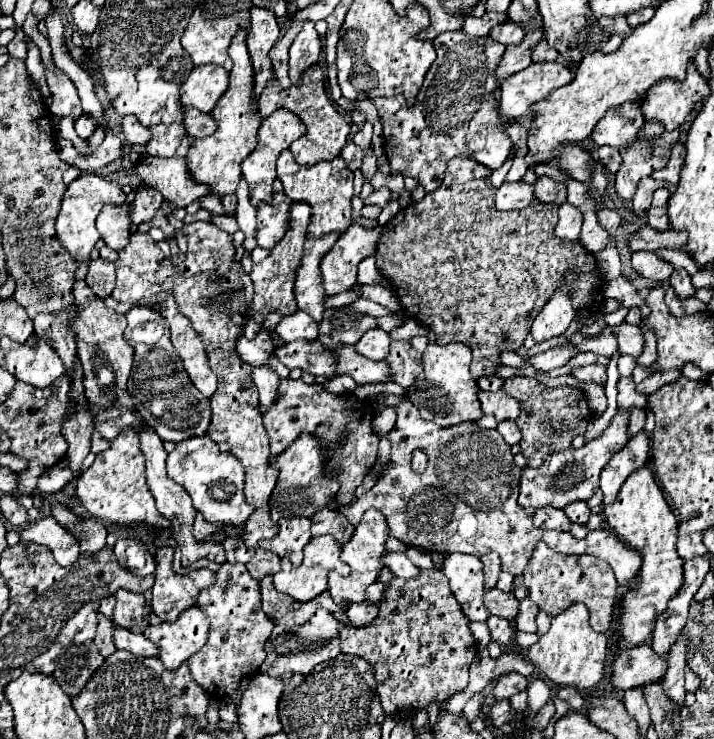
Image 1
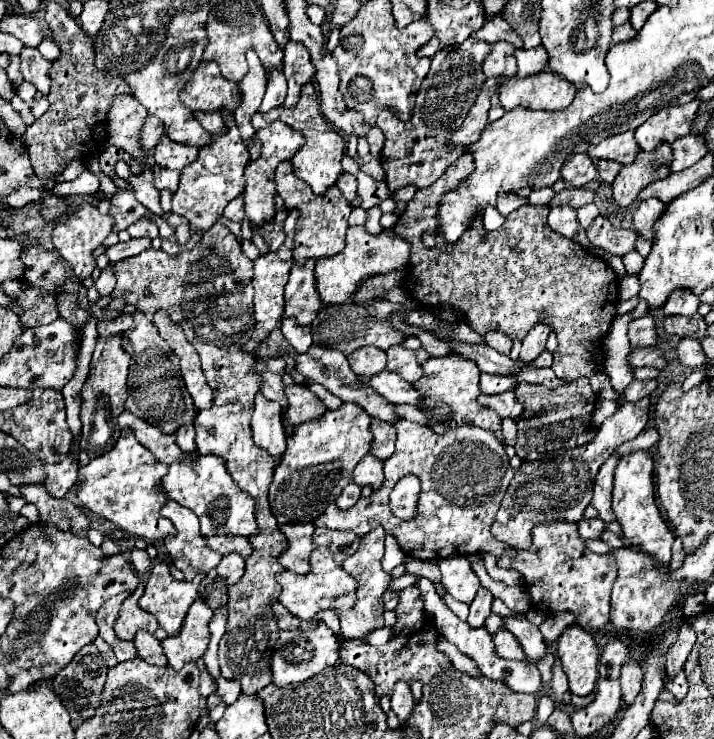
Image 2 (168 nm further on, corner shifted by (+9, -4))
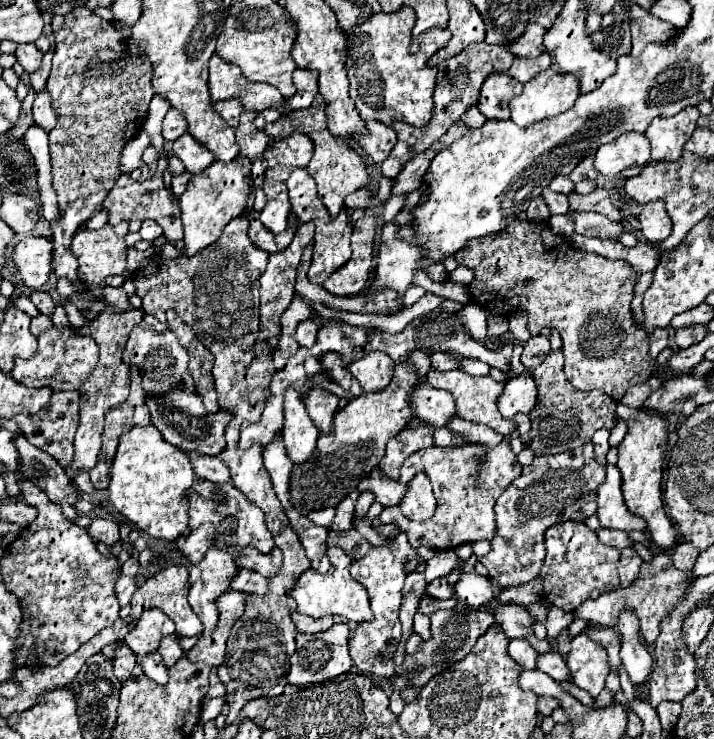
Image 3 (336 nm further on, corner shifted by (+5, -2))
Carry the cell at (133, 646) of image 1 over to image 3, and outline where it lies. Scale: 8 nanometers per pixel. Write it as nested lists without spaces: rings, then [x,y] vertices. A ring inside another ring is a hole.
[[[172,634],[172,636],[164,638],[164,640],[160,642],[158,652],[162,654],[164,664],[166,664],[168,668],[172,668],[172,666],[178,662],[178,658],[184,654],[184,650],[180,648],[180,638],[178,638],[176,634]]]

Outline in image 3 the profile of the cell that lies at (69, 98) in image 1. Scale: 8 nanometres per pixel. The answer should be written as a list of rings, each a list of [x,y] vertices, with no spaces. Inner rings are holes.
[[[18,44],[18,48],[16,48],[14,54],[16,54],[18,62],[22,64],[22,68],[24,68],[28,74],[32,74],[32,72],[36,72],[36,70],[40,68],[42,52],[40,52],[34,44]]]

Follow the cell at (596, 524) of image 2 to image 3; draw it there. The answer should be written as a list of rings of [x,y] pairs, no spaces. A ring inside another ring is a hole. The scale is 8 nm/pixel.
[[[600,528],[598,530],[598,538],[600,538],[600,542],[604,542],[604,544],[608,544],[608,546],[614,546],[614,548],[618,548],[618,550],[622,550],[622,548],[632,548],[634,546],[634,540],[626,534],[626,532],[620,532],[620,530],[608,530],[608,528]]]

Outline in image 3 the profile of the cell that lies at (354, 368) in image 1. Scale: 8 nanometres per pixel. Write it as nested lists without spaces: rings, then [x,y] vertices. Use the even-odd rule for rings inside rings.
[[[428,382],[416,386],[410,400],[414,414],[432,426],[446,426],[448,420],[456,416],[452,394],[448,394],[446,390],[436,390],[428,386]]]

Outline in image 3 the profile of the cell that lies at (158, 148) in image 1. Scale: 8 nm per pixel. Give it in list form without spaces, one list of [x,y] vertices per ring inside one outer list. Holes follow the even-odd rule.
[[[188,132],[172,144],[172,152],[186,164],[190,174],[200,174],[216,160],[214,154],[204,144],[196,142]]]

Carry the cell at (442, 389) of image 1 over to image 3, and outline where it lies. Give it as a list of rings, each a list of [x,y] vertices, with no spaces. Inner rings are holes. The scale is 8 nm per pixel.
[[[515,345],[512,358],[511,358],[511,369],[512,373],[506,375],[505,380],[502,382],[496,382],[494,378],[474,378],[462,370],[450,370],[450,372],[440,372],[440,370],[430,370],[426,374],[426,380],[434,386],[434,388],[442,388],[442,390],[448,390],[454,400],[456,400],[456,414],[468,422],[478,422],[478,424],[486,424],[488,428],[496,430],[498,434],[502,436],[510,436],[514,430],[516,430],[516,422],[514,420],[504,420],[502,414],[498,412],[498,406],[496,406],[496,398],[500,396],[500,390],[504,390],[504,386],[511,378],[522,374],[525,367],[520,361],[523,347],[521,345]]]

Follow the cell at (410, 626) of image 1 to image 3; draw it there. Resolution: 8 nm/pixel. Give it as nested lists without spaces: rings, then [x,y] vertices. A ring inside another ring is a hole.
[[[438,578],[438,580],[434,580],[432,584],[428,584],[428,592],[430,592],[430,594],[434,592],[436,598],[452,598],[452,596],[456,596],[454,586],[450,586],[450,584],[446,582],[446,578]]]

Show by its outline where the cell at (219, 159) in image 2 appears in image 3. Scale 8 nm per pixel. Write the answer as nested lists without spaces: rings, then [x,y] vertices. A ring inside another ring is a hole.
[[[236,158],[232,162],[214,162],[204,172],[190,178],[186,192],[180,196],[180,208],[182,208],[182,226],[184,226],[184,242],[186,250],[184,254],[196,256],[200,250],[216,242],[220,238],[224,226],[238,218],[246,208],[246,198],[252,190],[250,178],[250,162],[246,158]]]

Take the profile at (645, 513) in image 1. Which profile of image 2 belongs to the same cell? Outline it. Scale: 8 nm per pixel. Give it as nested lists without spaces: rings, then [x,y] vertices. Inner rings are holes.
[[[648,450],[632,452],[622,456],[616,474],[614,474],[614,492],[612,492],[612,510],[616,514],[616,522],[622,526],[622,536],[628,540],[630,546],[650,554],[656,562],[668,564],[670,562],[670,548],[674,542],[674,532],[666,526],[660,516],[660,510],[654,502],[654,484],[652,484],[654,462]]]

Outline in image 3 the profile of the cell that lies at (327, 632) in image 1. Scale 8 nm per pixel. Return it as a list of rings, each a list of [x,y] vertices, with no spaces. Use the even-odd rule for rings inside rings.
[[[334,624],[330,630],[318,632],[318,634],[300,634],[296,642],[298,650],[292,656],[288,684],[300,684],[300,686],[320,684],[350,672],[352,660],[348,656],[348,640],[350,640],[350,628],[346,624]]]

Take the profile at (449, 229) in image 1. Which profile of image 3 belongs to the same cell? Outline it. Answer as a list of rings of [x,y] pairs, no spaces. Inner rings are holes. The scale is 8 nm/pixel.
[[[512,220],[504,230],[488,234],[482,238],[472,238],[466,248],[456,252],[456,262],[474,270],[474,280],[468,286],[470,296],[480,308],[496,310],[508,316],[514,310],[528,314],[528,330],[532,336],[540,334],[544,328],[556,328],[562,336],[562,352],[566,358],[564,372],[568,382],[576,390],[600,390],[614,400],[620,400],[630,386],[646,382],[654,370],[656,360],[648,358],[648,338],[646,332],[636,326],[630,302],[634,298],[634,282],[640,272],[634,272],[628,262],[608,260],[598,254],[576,250],[568,240],[556,232],[546,222]]]

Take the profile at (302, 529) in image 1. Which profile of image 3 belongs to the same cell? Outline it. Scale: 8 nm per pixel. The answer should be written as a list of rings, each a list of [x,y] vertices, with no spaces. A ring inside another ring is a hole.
[[[296,508],[288,510],[286,512],[294,532],[298,534],[302,546],[306,548],[306,554],[312,562],[312,568],[322,572],[322,574],[332,574],[332,564],[328,562],[328,556],[326,556],[326,536],[328,536],[328,530],[316,526],[310,518],[302,516]]]

